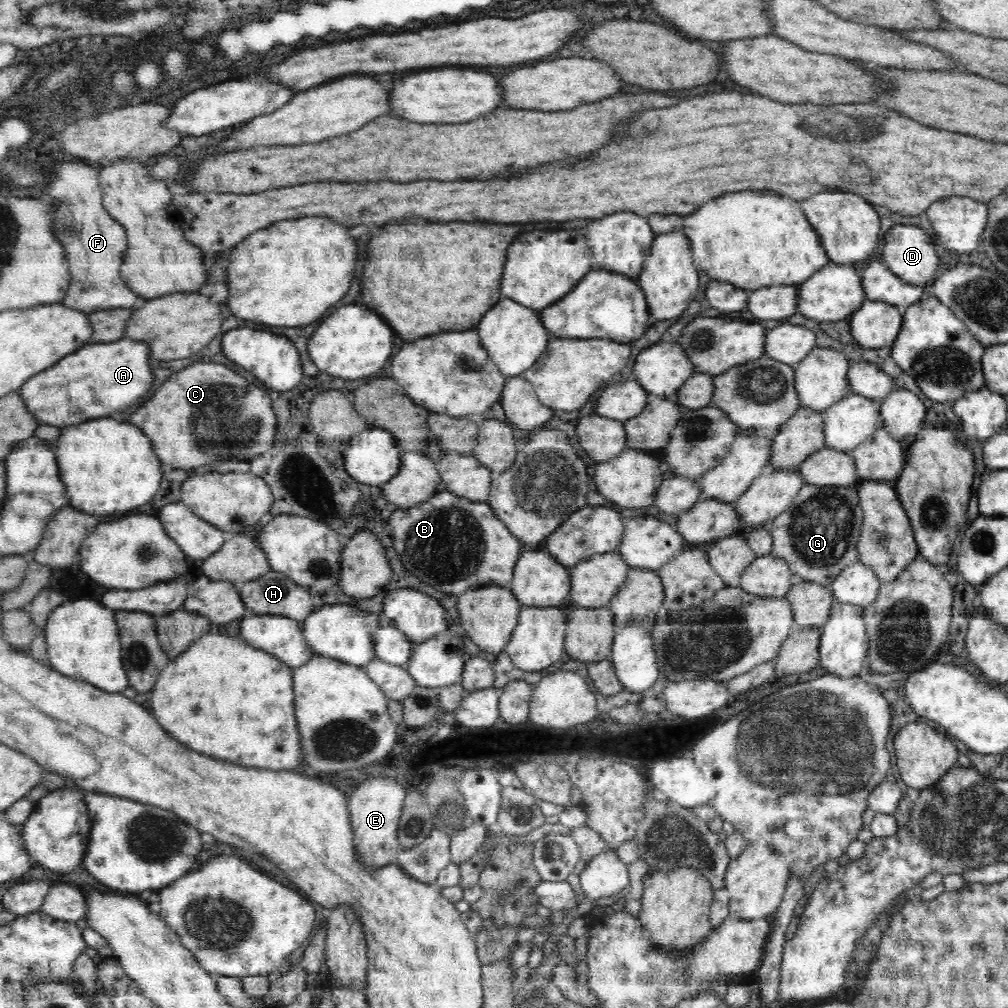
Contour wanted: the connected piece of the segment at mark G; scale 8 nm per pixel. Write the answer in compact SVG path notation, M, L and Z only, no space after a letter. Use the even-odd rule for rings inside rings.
M805 483L788 510L767 525L773 539L771 553L788 563L794 585L804 581L830 587L844 568L860 560L856 546L863 520L856 490L846 485Z

